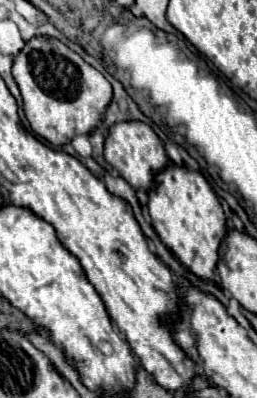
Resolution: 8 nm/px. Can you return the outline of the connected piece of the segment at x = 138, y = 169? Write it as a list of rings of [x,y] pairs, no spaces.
[[[138,120],[118,122],[110,128],[104,142],[104,158],[110,166],[114,166],[120,172],[124,180],[128,180],[132,188],[142,188],[142,190],[150,190],[154,174],[164,170],[170,164],[164,152],[164,144],[156,136],[156,132],[148,124],[138,122]]]

